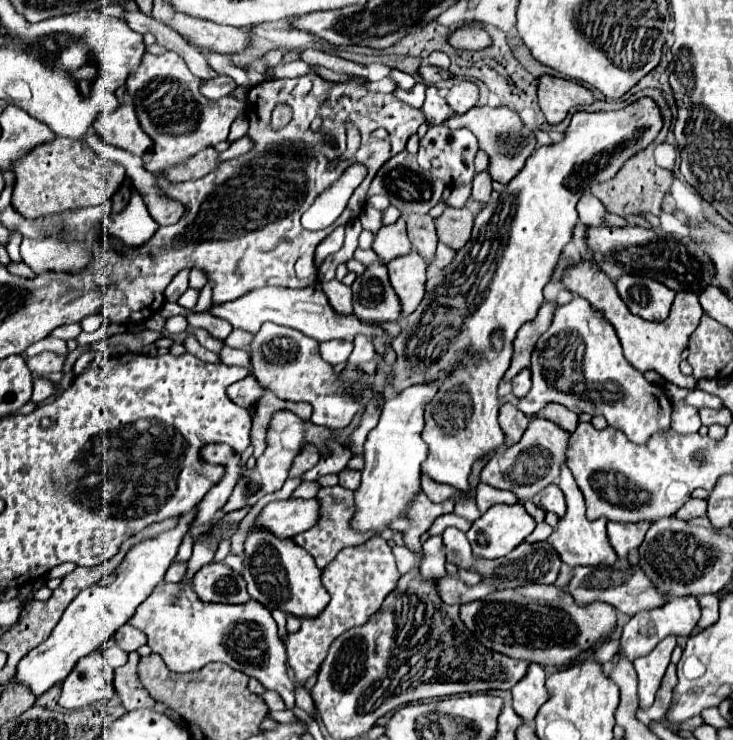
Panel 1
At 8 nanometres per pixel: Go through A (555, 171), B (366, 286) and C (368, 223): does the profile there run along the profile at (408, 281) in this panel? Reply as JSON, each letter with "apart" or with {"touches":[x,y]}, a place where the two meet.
{"A":{"touches":[421,299]},"B":{"touches":[394,290]},"C":"apart"}

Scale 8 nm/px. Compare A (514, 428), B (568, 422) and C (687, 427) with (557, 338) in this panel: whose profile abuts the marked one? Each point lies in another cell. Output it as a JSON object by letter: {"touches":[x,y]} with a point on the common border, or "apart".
{"A":{"touches":[521,411]},"B":{"touches":[561,404]},"C":{"touches":[671,416]}}

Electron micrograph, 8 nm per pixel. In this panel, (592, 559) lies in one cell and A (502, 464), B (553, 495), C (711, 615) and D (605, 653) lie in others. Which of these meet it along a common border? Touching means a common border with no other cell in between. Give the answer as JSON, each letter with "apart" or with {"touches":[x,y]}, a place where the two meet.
{"A":{"touches":[560,472]},"B":{"touches":[564,497]},"C":"apart","D":"apart"}

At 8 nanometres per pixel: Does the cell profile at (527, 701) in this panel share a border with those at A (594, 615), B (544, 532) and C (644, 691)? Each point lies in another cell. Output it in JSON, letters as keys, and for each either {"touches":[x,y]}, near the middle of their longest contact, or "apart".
{"A":{"touches":[539,664]},"B":"apart","C":"apart"}

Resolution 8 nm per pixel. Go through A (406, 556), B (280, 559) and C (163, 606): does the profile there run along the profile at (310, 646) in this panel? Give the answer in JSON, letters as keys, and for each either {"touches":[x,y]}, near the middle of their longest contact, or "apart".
{"A":{"touches":[395,561]},"B":{"touches":[326,604]},"C":{"touches":[286,649]}}

